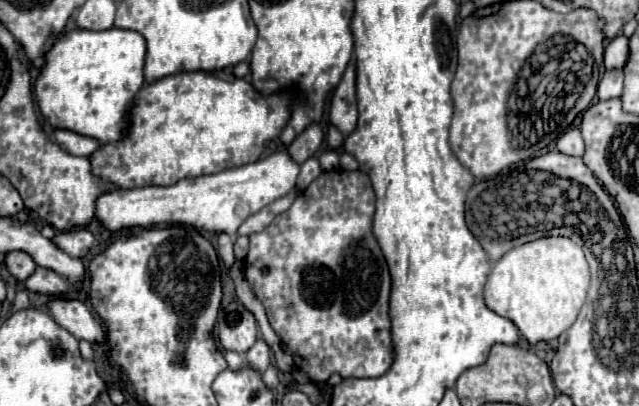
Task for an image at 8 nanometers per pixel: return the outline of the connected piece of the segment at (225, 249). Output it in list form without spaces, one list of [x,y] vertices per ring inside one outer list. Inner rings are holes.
[[[225,233],[219,235],[219,255],[223,257],[223,261],[225,261],[227,267],[233,265],[235,257],[233,257],[233,247],[231,247],[231,237],[227,237]]]

